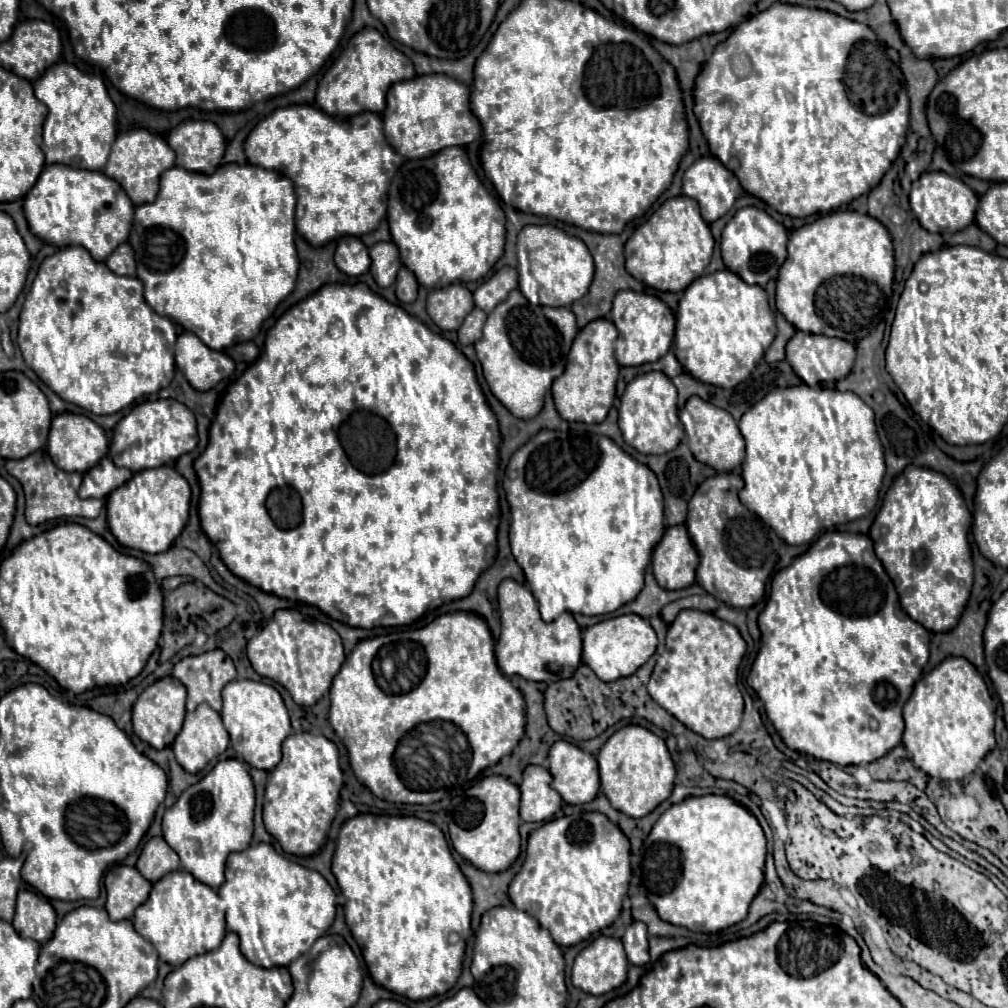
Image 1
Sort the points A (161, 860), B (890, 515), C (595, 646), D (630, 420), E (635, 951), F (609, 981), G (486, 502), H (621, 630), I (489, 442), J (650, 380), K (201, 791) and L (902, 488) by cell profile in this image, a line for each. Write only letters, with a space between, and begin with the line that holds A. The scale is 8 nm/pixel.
A
B L
C H
D J
E
F
G I
K

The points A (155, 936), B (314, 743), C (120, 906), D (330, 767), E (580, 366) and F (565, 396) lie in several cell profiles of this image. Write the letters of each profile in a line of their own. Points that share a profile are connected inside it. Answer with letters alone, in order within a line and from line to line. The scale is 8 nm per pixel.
A
B D
C
E F

